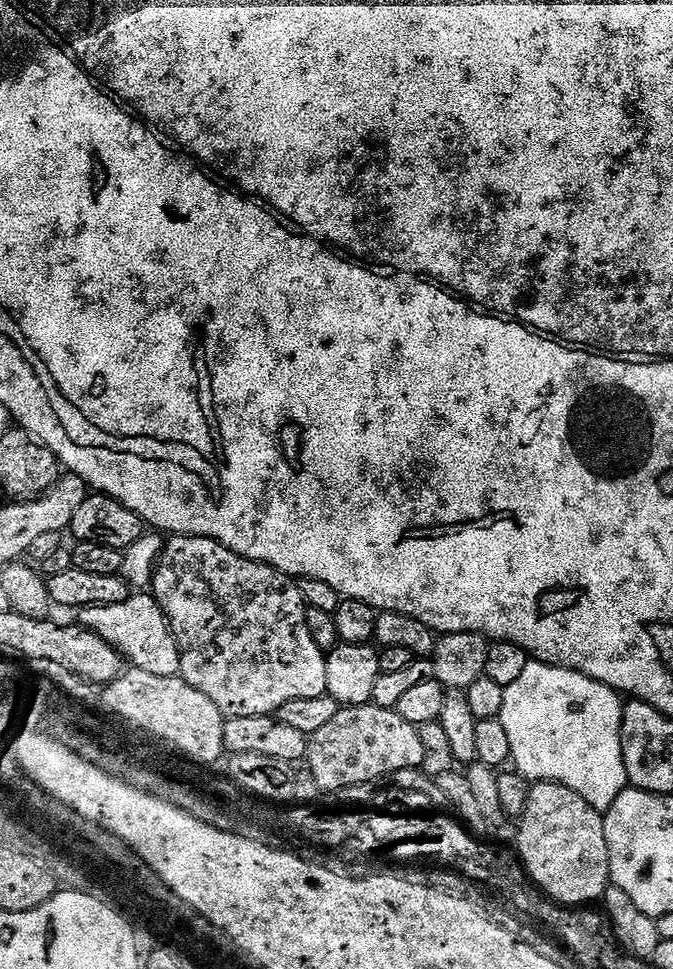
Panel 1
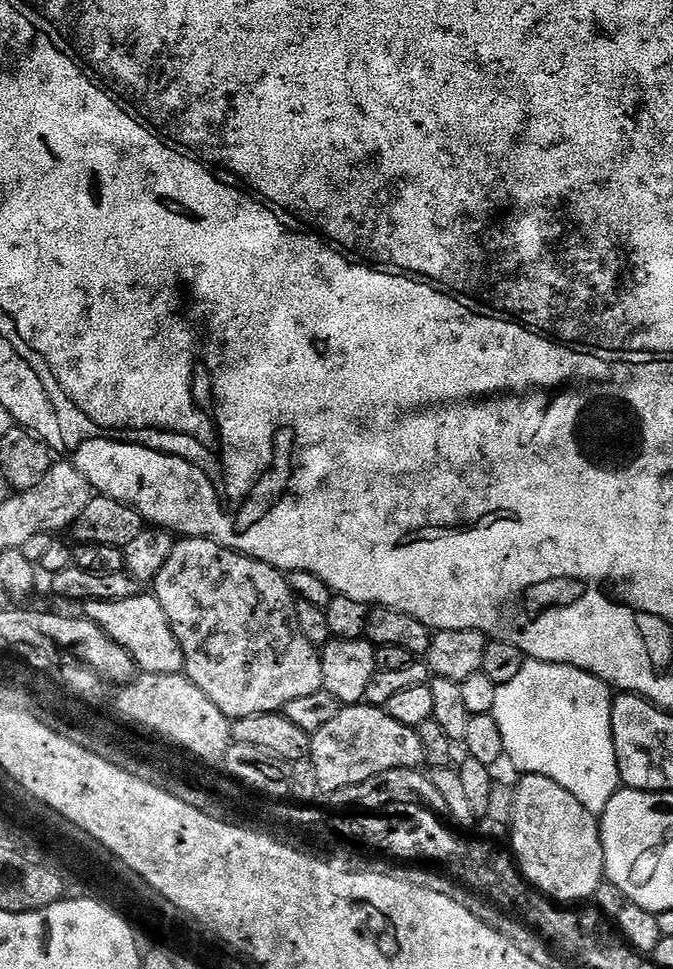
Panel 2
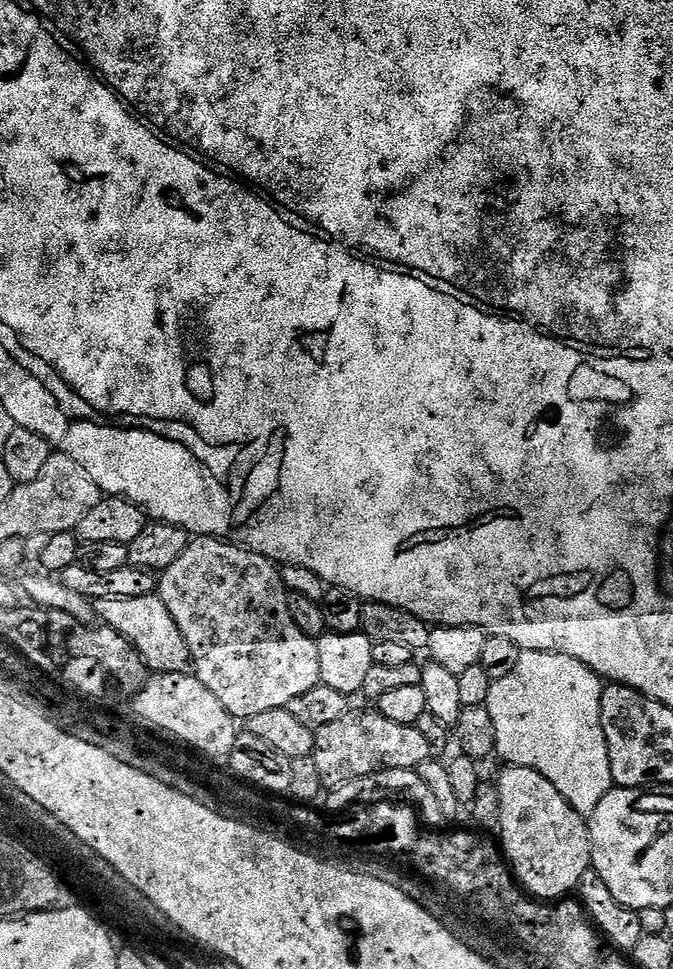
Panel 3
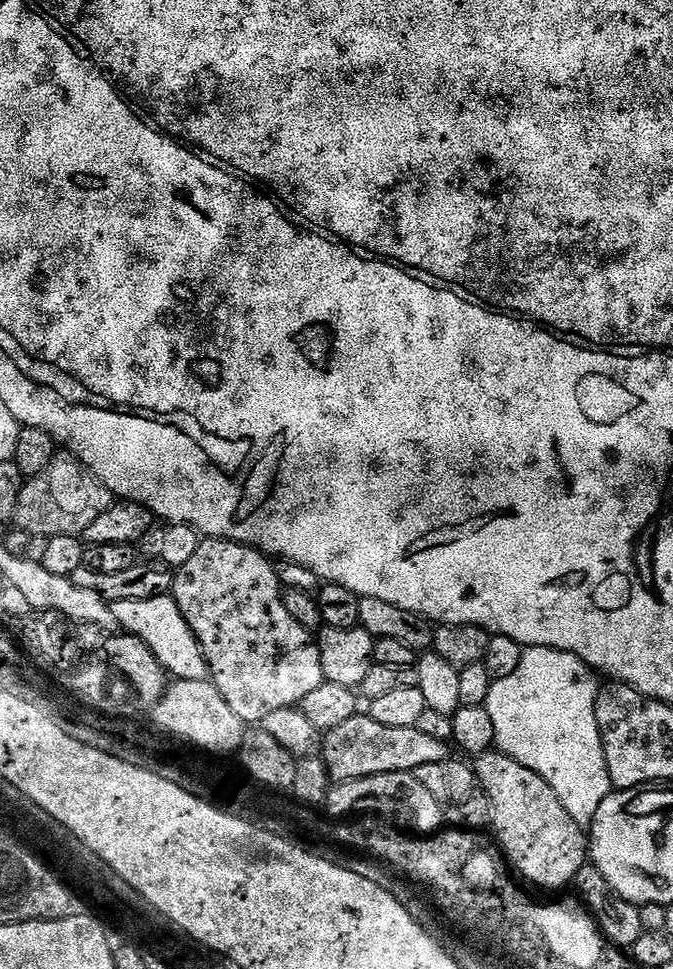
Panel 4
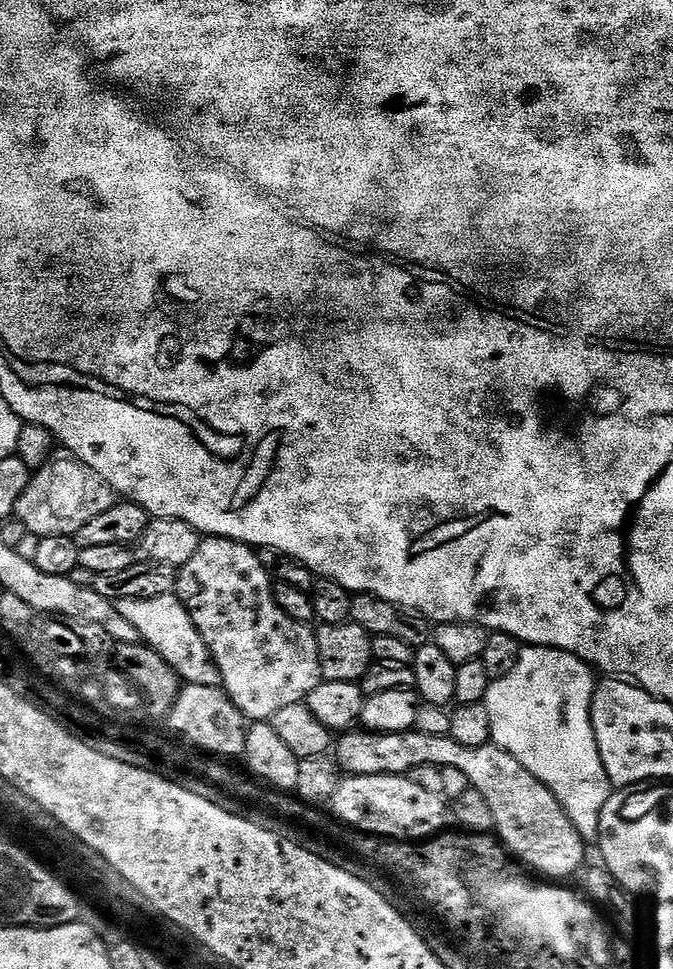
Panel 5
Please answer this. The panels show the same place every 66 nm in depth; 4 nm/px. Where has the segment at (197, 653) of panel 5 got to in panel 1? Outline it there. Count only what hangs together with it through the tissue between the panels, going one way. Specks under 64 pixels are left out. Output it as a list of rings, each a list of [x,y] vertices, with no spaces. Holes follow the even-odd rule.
[[[134,594],[126,602],[114,602],[114,606],[89,606],[79,609],[79,627],[98,634],[119,656],[124,657],[131,667],[149,674],[163,676],[180,675],[180,651],[168,625],[168,619],[151,594]]]

